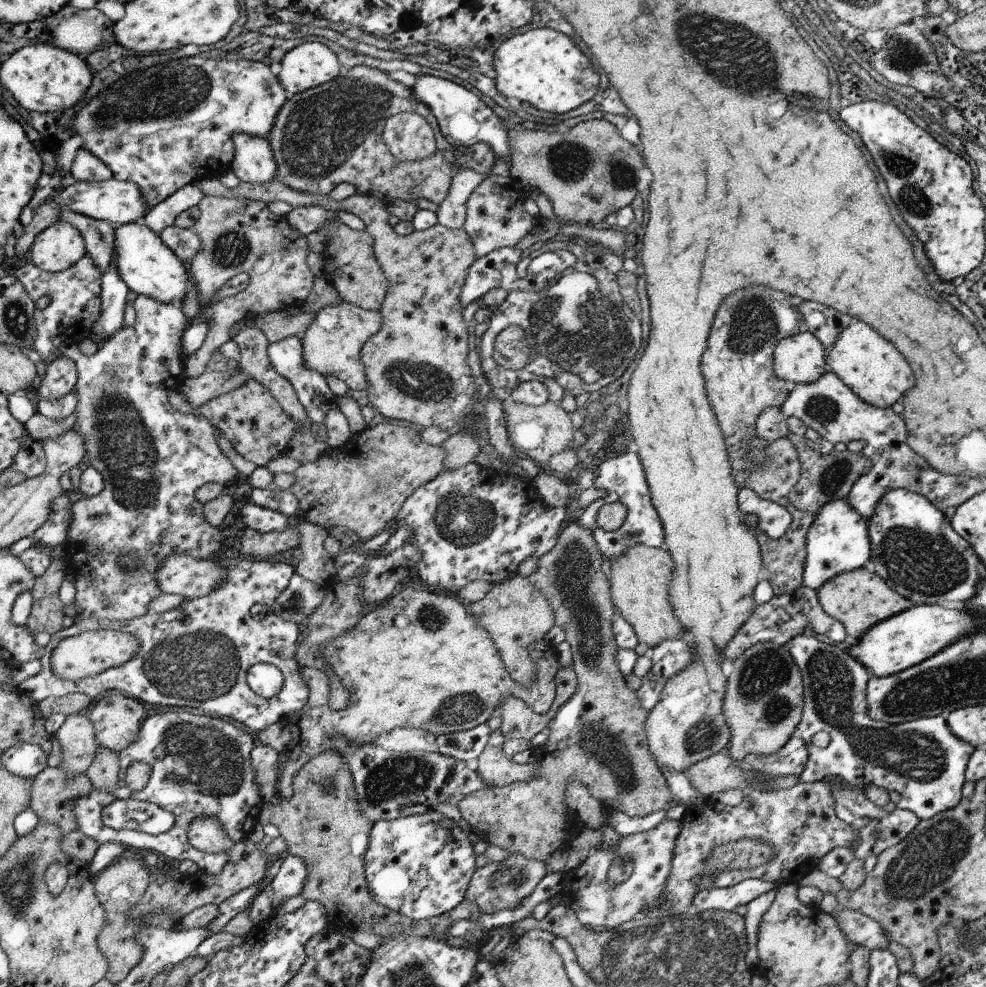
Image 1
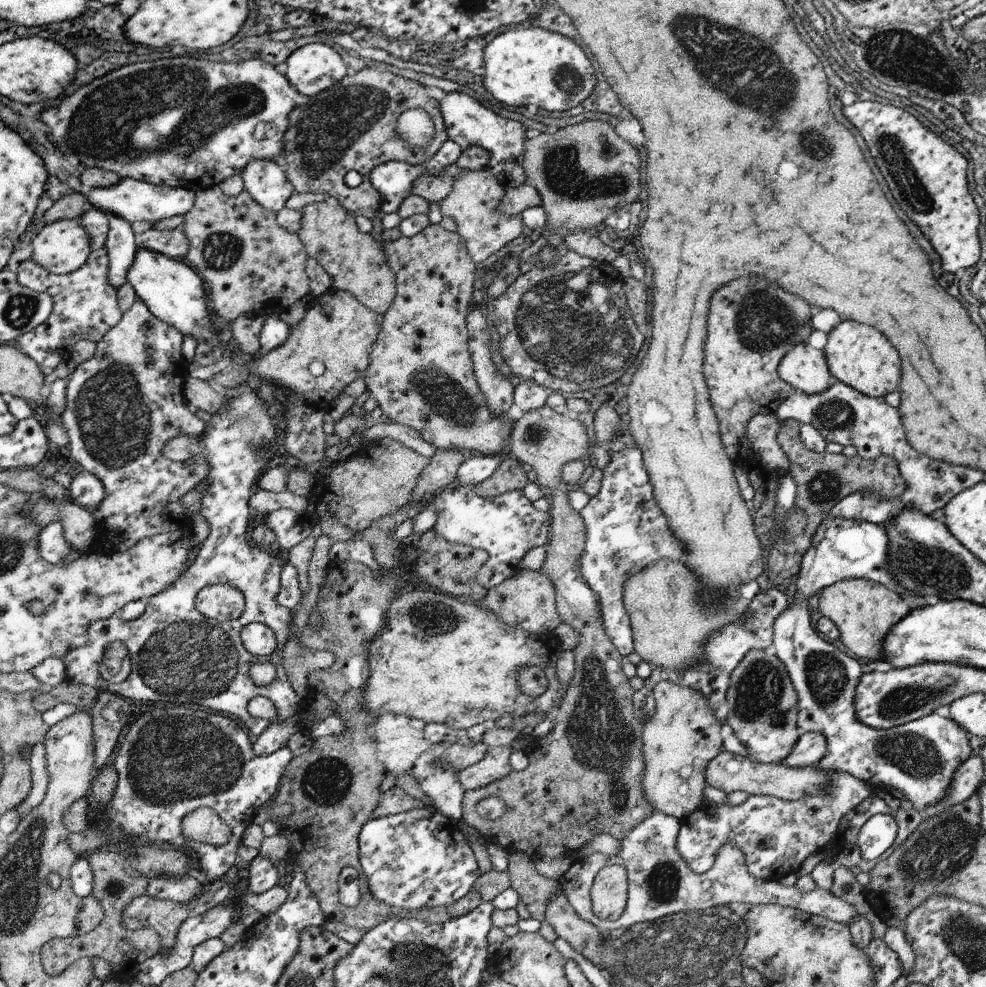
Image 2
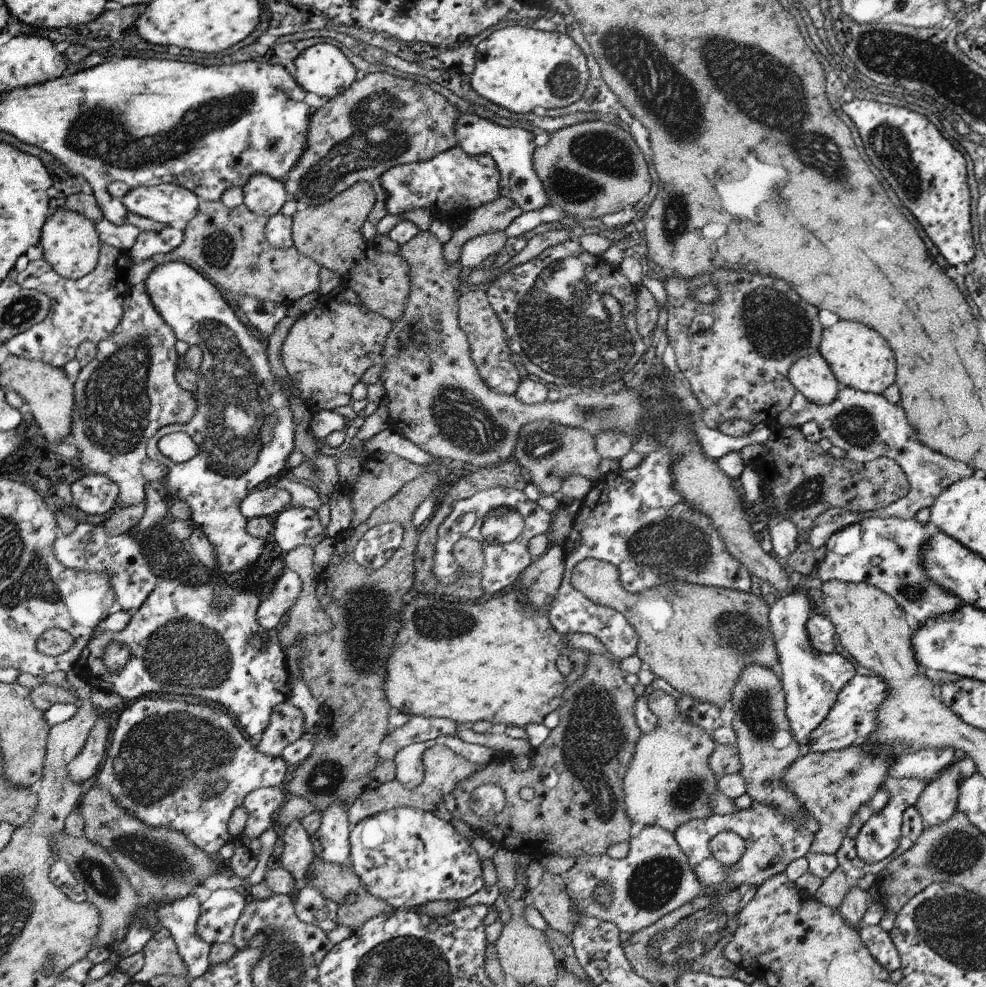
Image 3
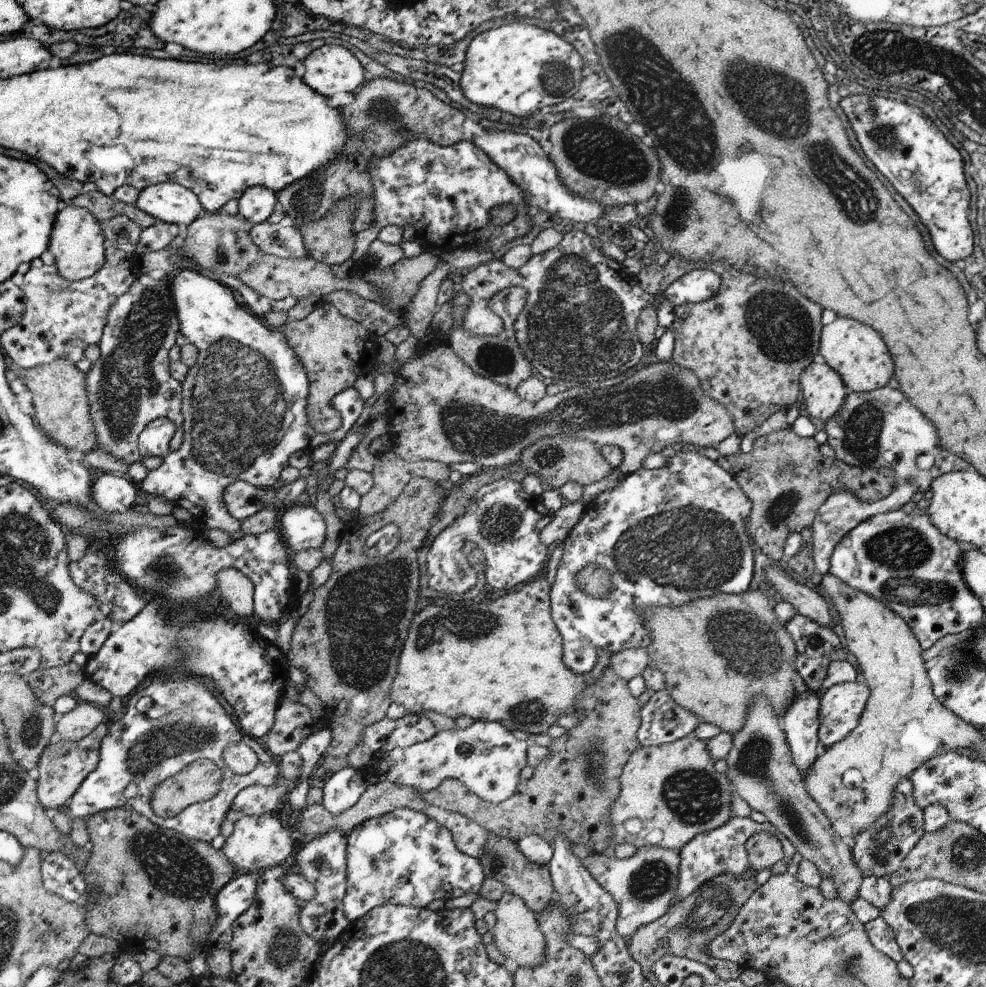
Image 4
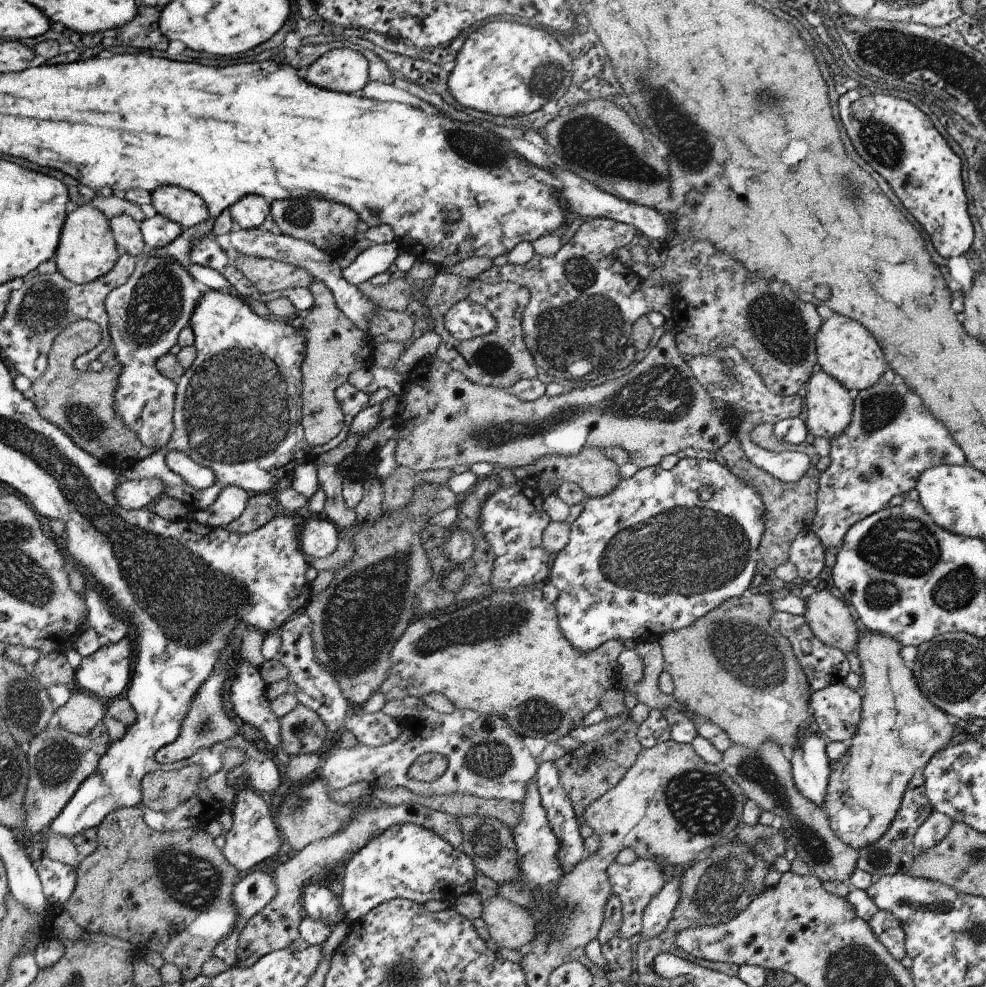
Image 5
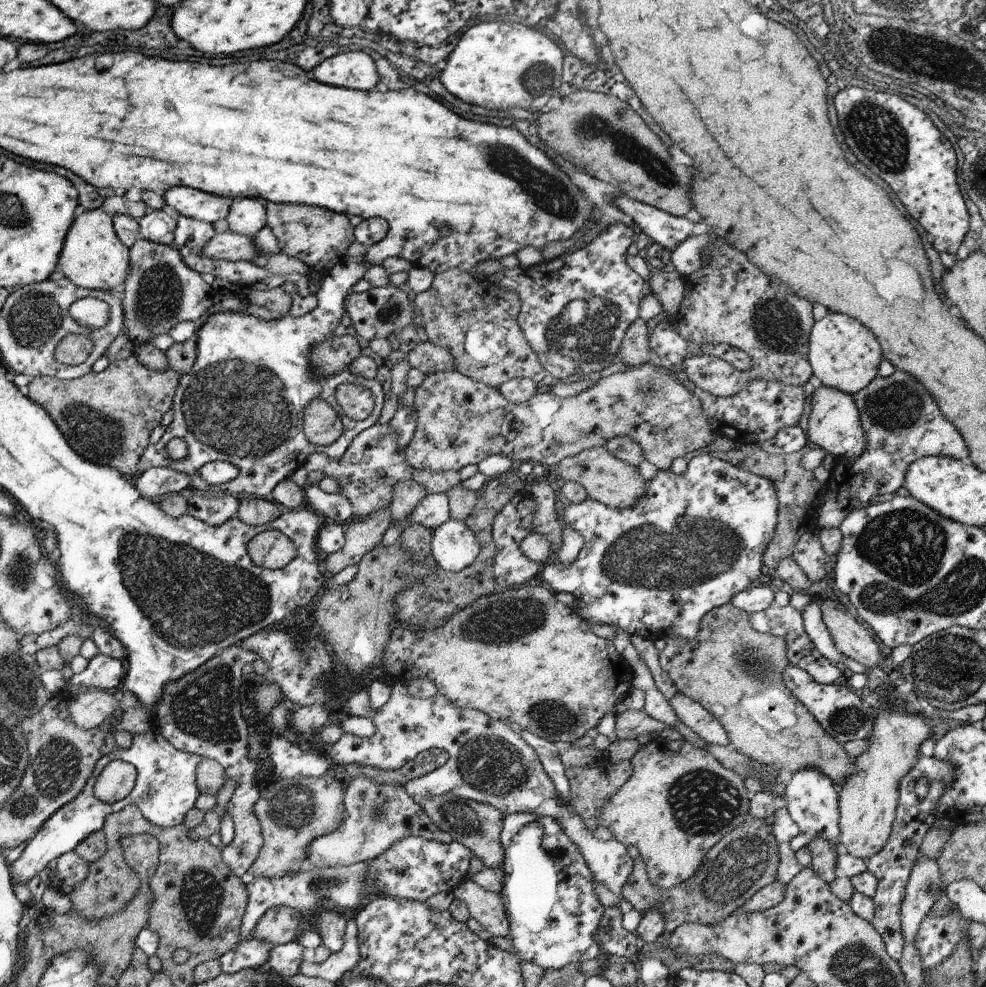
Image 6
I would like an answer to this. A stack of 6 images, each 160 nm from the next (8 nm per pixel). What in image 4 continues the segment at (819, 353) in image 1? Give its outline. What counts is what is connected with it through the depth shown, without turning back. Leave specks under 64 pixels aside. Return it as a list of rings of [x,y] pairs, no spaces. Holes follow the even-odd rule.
[[[812,362],[799,376],[806,412],[823,422],[840,410],[849,394],[840,375],[828,363]]]

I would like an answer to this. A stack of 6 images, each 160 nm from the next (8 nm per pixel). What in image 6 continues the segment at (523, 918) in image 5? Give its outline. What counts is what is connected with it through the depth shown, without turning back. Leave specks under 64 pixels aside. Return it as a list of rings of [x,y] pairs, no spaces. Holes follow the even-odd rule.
[[[466,878],[455,888],[455,898],[463,900],[472,918],[490,932],[491,936],[509,936],[509,918],[502,893],[485,890],[483,885]]]

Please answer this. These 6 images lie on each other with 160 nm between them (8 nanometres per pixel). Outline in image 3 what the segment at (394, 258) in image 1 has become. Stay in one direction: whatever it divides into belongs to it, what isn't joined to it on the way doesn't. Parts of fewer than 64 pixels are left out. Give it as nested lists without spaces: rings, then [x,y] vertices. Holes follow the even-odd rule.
[[[421,230],[408,242],[399,245],[398,253],[407,264],[410,279],[409,293],[402,316],[392,323],[391,334],[388,335],[383,346],[383,369],[379,380],[386,389],[385,404],[389,410],[388,427],[394,432],[410,439],[418,448],[441,460],[452,460],[470,469],[490,467],[503,463],[512,458],[512,451],[516,446],[519,430],[536,419],[563,424],[564,426],[583,428],[595,436],[599,432],[620,429],[628,433],[635,440],[640,438],[640,416],[647,416],[652,401],[640,403],[640,394],[633,389],[606,393],[604,388],[582,389],[565,400],[556,402],[527,405],[515,395],[496,392],[481,379],[479,370],[471,357],[470,345],[464,330],[458,325],[458,298],[460,285],[466,277],[466,272],[460,262],[449,263],[443,253],[444,244],[429,230]]]

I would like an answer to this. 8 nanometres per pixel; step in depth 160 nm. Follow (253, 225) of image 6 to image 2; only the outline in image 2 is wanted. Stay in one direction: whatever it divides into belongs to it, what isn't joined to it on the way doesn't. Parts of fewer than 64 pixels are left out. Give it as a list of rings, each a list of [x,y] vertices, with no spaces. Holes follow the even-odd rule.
[[[254,160],[241,174],[245,190],[268,211],[278,213],[293,195],[283,164],[274,160]]]

